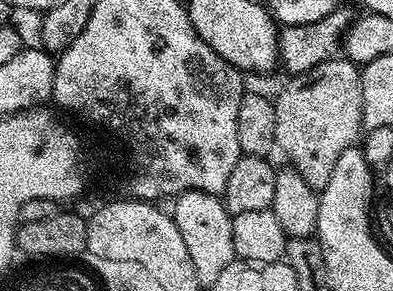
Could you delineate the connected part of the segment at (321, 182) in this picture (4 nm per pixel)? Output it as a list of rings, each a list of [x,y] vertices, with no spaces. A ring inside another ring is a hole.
[[[340,55],[332,61],[321,63],[304,73],[296,73],[291,82],[274,98],[277,111],[276,146],[287,152],[290,168],[298,171],[301,179],[309,183],[316,191],[321,191],[329,183],[333,175],[333,167],[337,167],[337,159],[346,149],[352,148],[363,129],[363,75],[360,66],[348,61]]]

